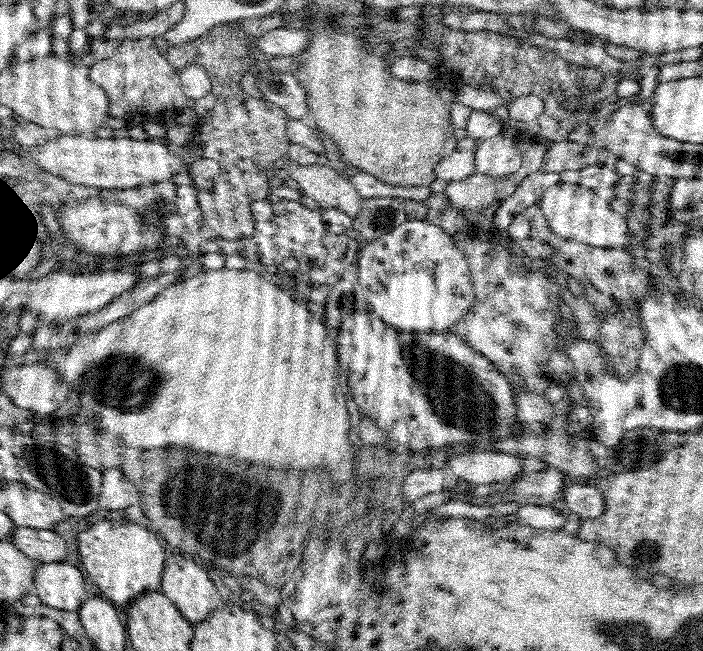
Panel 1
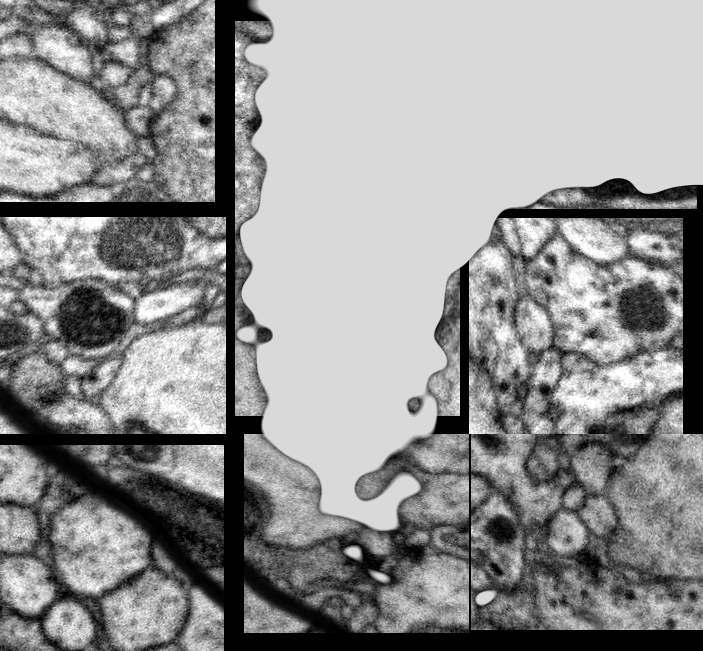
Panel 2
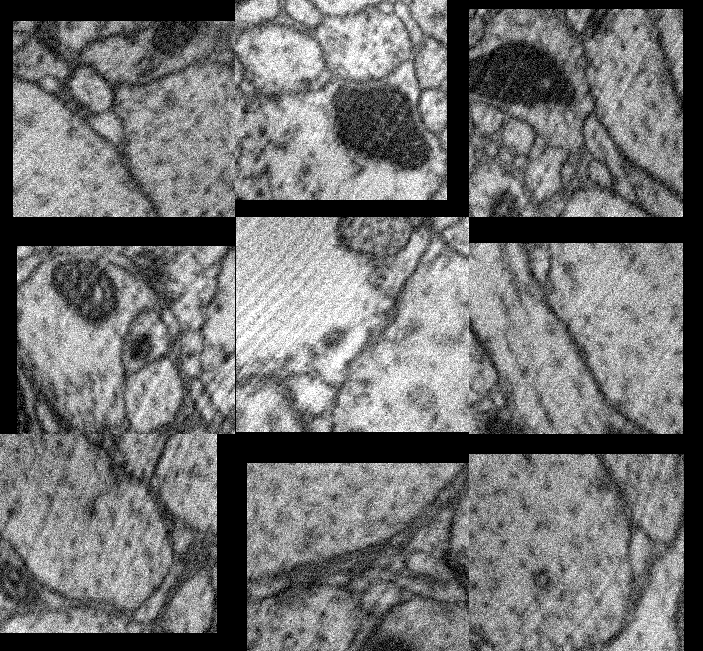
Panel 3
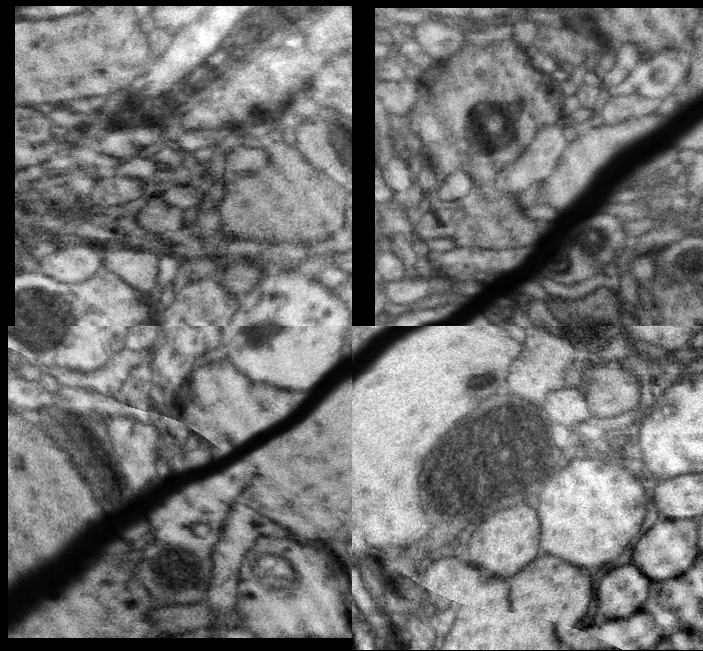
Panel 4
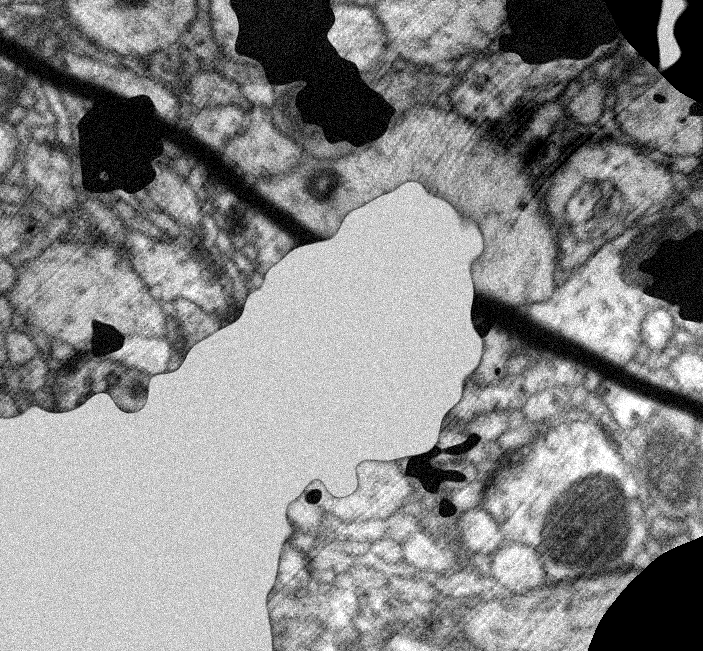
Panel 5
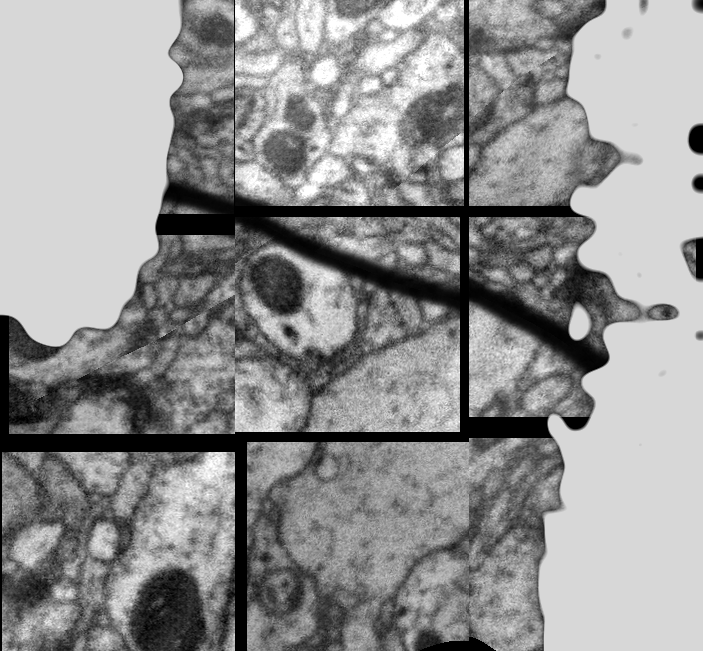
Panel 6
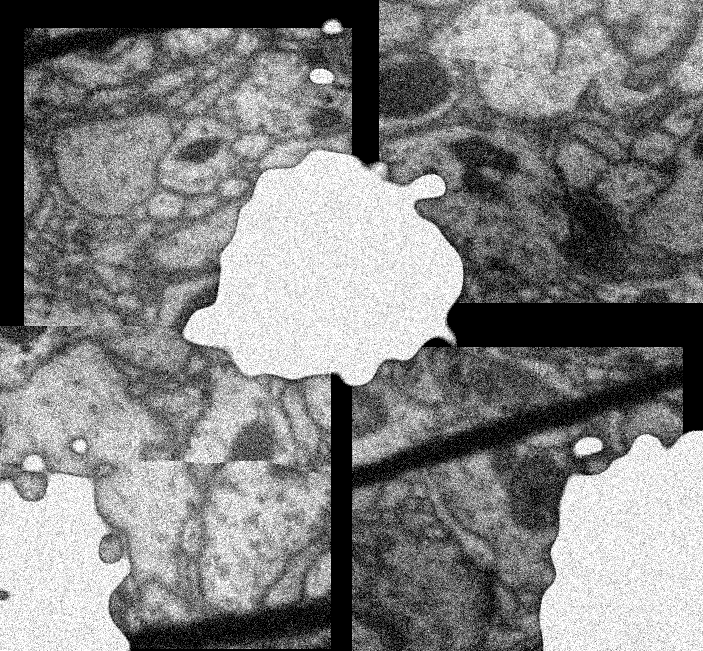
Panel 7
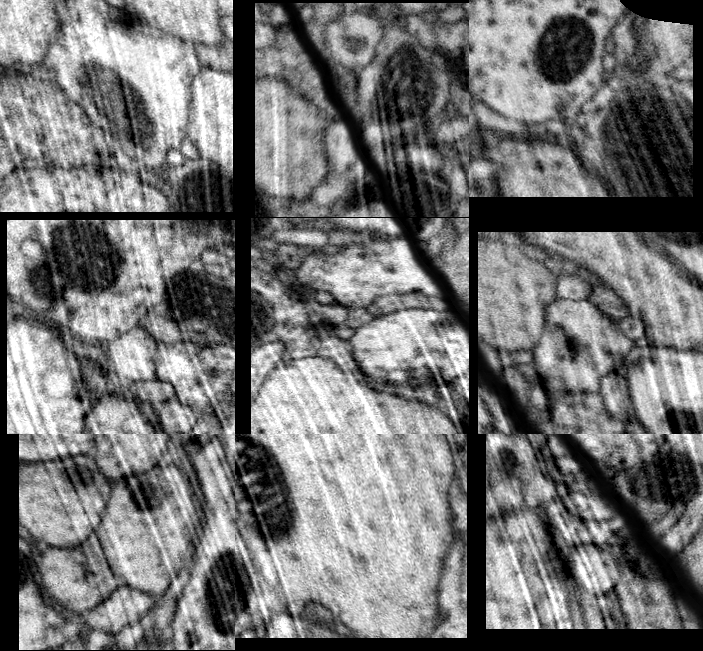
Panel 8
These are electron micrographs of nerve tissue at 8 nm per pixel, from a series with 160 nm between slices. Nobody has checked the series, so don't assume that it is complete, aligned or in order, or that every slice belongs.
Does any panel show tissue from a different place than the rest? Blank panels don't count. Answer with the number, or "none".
3

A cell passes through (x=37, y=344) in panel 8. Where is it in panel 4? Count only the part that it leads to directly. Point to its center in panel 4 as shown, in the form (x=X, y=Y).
(x=596, y=509)

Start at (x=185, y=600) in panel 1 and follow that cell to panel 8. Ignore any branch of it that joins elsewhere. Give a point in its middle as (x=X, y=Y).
(x=129, y=442)

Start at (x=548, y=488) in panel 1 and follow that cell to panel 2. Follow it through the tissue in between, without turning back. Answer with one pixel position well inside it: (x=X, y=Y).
(x=542, y=465)

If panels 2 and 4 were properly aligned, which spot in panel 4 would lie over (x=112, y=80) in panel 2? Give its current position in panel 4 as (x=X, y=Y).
(x=591, y=119)

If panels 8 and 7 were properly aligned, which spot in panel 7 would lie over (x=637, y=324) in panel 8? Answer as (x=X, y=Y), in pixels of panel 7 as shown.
(x=242, y=195)

